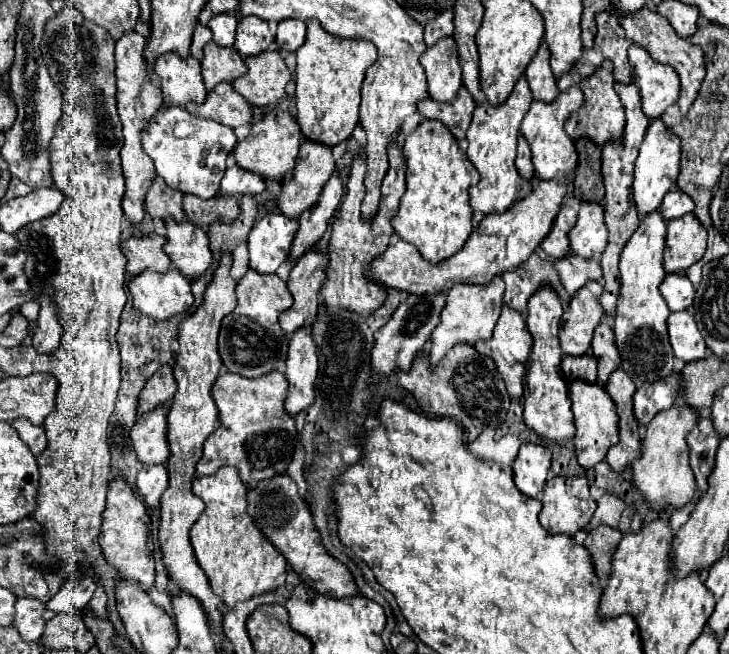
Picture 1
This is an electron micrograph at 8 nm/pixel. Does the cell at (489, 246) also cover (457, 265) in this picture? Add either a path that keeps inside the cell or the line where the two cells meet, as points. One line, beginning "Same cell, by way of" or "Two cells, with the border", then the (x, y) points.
Same cell, by way of (471, 258)

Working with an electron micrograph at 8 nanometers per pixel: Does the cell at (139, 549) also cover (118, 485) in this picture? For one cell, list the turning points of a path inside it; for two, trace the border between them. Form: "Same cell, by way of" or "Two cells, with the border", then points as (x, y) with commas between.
Same cell, by way of (119, 502)

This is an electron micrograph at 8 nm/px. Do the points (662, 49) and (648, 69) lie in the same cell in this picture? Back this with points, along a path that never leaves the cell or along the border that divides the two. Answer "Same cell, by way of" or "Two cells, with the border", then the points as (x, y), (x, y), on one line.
Two cells, with the border (632, 43), (645, 47), (657, 63), (671, 66), (678, 73), (680, 97), (677, 104)

